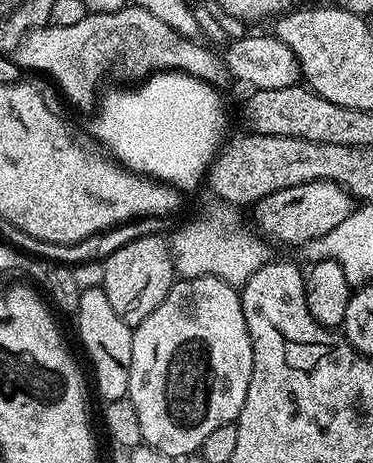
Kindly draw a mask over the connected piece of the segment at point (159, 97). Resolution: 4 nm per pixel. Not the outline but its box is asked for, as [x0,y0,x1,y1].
[92,71,227,192]

